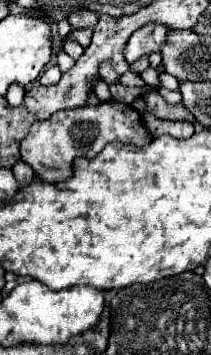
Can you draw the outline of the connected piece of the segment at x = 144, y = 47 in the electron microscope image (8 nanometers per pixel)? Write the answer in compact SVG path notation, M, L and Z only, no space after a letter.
M148 23L148 25L140 27L138 31L134 31L126 43L126 49L124 49L126 61L132 63L132 61L140 59L144 53L160 51L166 43L168 31L170 29L166 25L160 25L160 23Z

